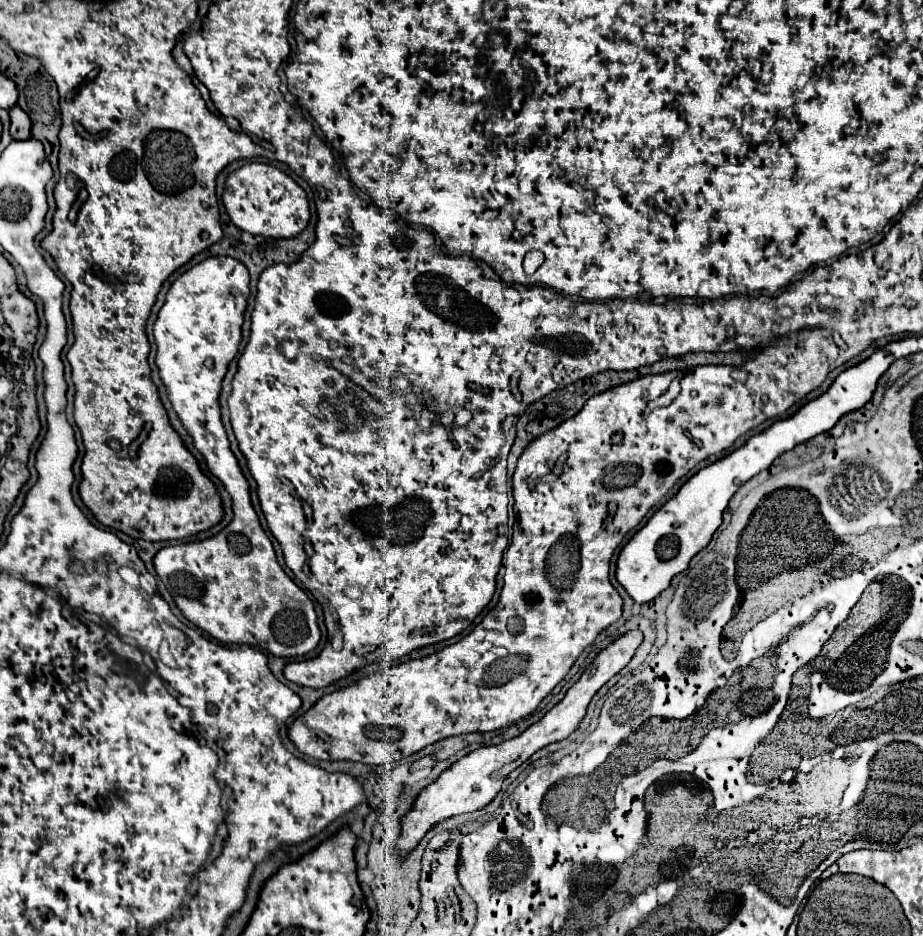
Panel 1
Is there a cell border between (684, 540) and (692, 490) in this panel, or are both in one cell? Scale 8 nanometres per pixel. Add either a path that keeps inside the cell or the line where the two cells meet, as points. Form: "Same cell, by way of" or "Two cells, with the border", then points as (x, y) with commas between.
Same cell, by way of (691, 515)

